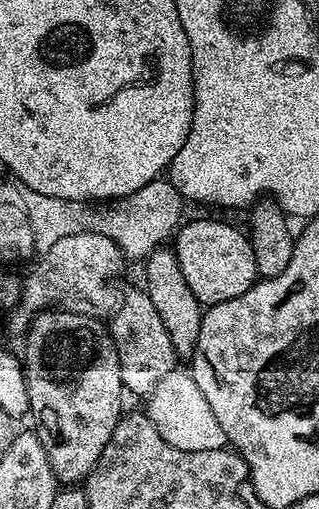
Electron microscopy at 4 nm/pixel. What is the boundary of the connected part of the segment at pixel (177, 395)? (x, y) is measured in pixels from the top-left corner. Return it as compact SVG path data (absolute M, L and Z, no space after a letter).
M176 367L145 398L144 412L150 417L160 431L160 435L172 447L180 447L180 451L216 451L227 448L228 442L224 435L224 427L212 415L212 407L208 407L208 399L204 399L204 391L196 387L193 376L186 373L185 368Z

